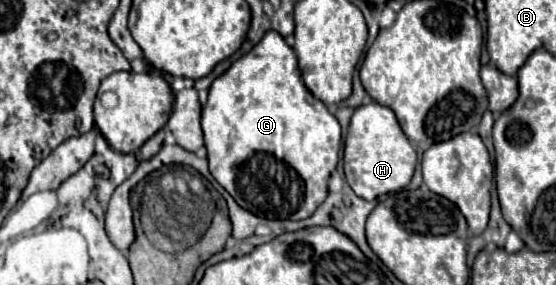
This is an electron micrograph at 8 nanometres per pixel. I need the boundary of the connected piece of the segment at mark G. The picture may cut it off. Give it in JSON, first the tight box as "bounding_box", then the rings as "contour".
{"bounding_box":[202,31,342,221],"contour":[[[268,31],[262,37],[262,41],[258,45],[254,45],[252,51],[248,51],[244,57],[240,57],[224,75],[220,75],[212,83],[208,101],[202,107],[202,131],[204,131],[204,145],[206,145],[208,166],[212,177],[232,195],[232,199],[242,209],[246,209],[246,211],[250,211],[250,213],[254,213],[258,217],[264,217],[264,219],[292,219],[292,221],[300,221],[300,219],[308,219],[318,209],[318,205],[322,205],[324,199],[328,197],[328,179],[330,179],[330,173],[338,165],[338,153],[340,153],[340,141],[342,141],[340,123],[326,109],[326,105],[320,99],[316,99],[306,89],[306,85],[302,83],[302,77],[300,77],[296,53],[292,51],[292,47],[288,47],[288,43],[282,39],[280,33]]]}

